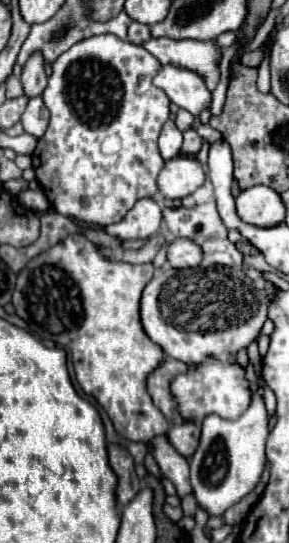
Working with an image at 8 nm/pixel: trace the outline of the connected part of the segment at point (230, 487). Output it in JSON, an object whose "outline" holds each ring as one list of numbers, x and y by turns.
{"outline":[[246,368,246,378,250,378,254,388,254,398,250,408,238,420,224,420,216,414,210,414,202,422,200,446,192,456,190,482,196,496,196,502,208,516,222,516,228,508,246,498,260,482,266,454,264,444,268,436,268,416,264,400,256,394,256,374,254,368]]}

